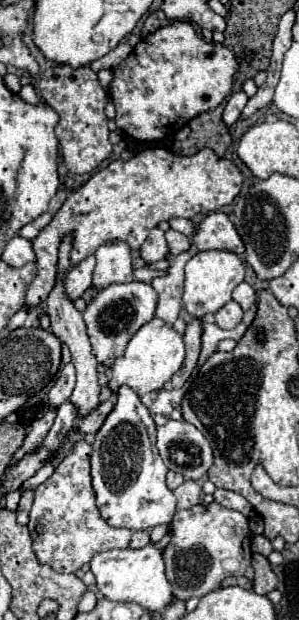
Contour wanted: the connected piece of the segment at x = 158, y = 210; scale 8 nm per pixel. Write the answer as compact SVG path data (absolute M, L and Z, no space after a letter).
M148 147L130 161L112 161L78 191L72 191L50 225L32 241L38 275L28 287L26 305L34 309L40 301L46 301L52 291L56 281L58 245L66 233L74 233L74 247L70 253L74 265L92 255L102 243L116 239L126 239L132 251L138 251L148 233L160 221L168 221L170 217L192 219L194 215L230 205L240 193L242 183L244 175L232 159L216 157L208 147L194 155L176 155L162 147Z

